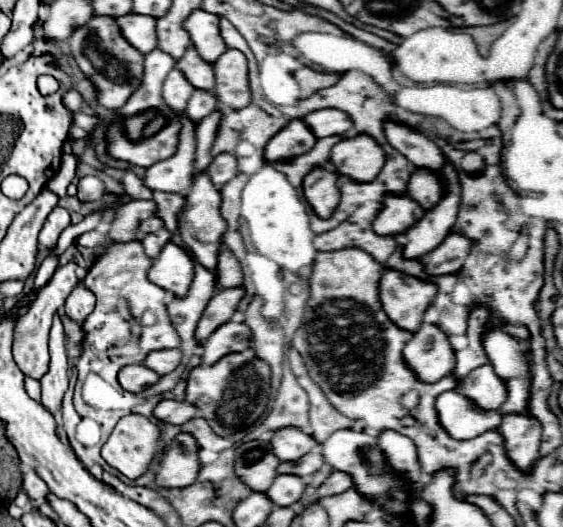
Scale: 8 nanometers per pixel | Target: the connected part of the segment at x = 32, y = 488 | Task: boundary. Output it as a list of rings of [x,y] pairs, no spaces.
[[[31,470],[23,474],[23,486],[33,500],[33,510],[39,510],[43,504],[43,494],[47,494],[47,486],[43,486],[43,480],[37,474],[31,474]]]

